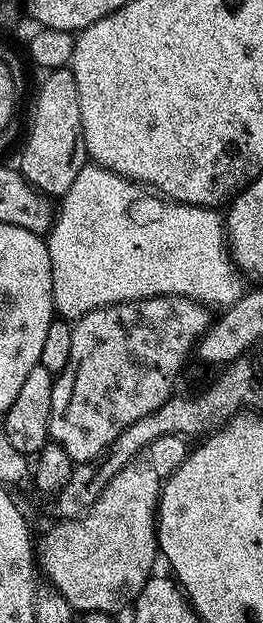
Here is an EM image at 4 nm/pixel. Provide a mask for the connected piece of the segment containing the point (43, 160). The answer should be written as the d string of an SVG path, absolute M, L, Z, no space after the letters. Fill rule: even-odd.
M68 67L48 73L37 92L37 105L33 108L33 125L21 152L19 171L26 182L50 198L60 198L75 182L79 170L87 163L85 141L81 138L79 90Z

